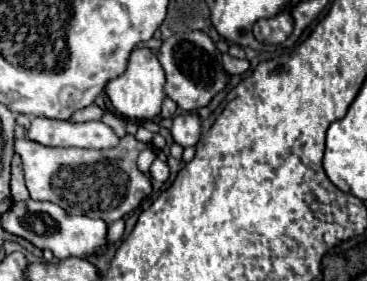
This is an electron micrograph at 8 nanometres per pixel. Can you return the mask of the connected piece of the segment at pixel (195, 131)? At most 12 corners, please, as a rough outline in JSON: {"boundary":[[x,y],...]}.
{"boundary":[[195,112],[173,118],[173,140],[195,146],[201,136],[201,118]]}

